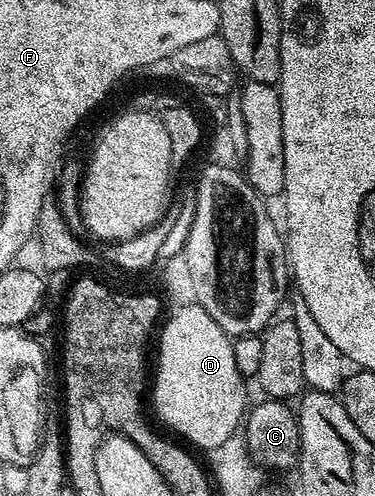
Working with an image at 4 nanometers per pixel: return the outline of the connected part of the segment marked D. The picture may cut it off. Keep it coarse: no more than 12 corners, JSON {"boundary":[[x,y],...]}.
{"boundary":[[177,307],[158,335],[150,403],[193,448],[250,407],[233,340]]}

